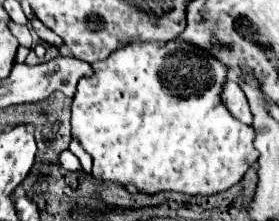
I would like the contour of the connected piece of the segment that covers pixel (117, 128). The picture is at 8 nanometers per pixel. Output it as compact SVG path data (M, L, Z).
M174 38L170 42L160 42L160 40L146 40L146 42L130 42L128 46L122 46L118 50L114 50L106 60L102 62L94 62L92 64L92 76L82 76L78 82L78 90L74 94L74 104L72 104L72 134L78 136L80 144L84 146L84 150L92 156L94 160L94 168L92 174L96 178L102 180L112 180L118 184L134 184L138 186L142 192L162 192L162 190L174 190L174 192L182 192L182 194L216 194L222 190L228 190L230 186L238 184L242 180L242 176L246 174L246 170L258 160L258 150L254 148L254 128L244 126L240 120L236 120L228 108L224 106L220 92L222 86L228 78L228 68L212 58L212 54L208 54L206 50L194 46L192 42L186 42L182 38Z

